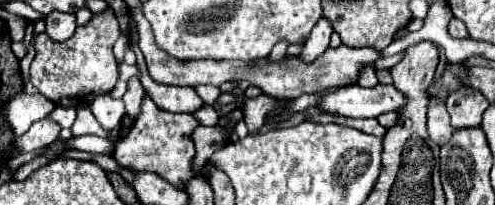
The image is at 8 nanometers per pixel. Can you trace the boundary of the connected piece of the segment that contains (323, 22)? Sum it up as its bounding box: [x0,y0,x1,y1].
[301,18,333,62]

